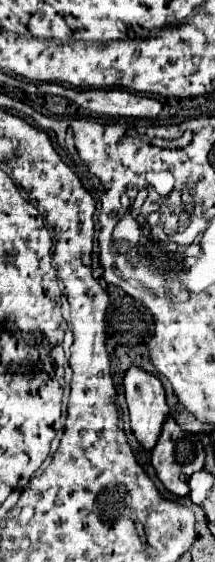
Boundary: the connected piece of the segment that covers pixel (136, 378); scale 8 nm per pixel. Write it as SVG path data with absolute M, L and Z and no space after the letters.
M130 366L124 376L124 392L132 432L136 434L138 442L150 450L156 444L162 424L170 412L164 386L154 374L142 370L140 366Z

